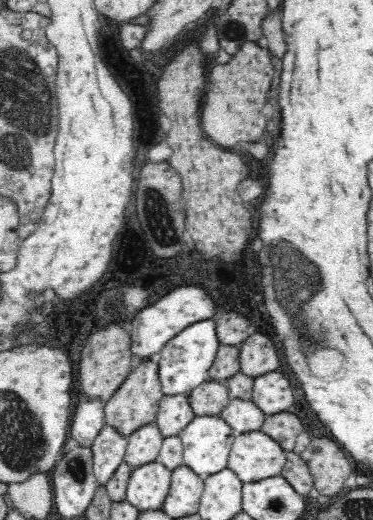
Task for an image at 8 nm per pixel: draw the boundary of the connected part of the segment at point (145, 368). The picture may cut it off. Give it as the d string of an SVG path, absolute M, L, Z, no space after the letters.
M152 359L149 362L134 362L132 371L123 385L117 389L113 397L104 405L105 423L112 427L123 438L128 438L156 421L159 402L163 399L162 385L157 375L157 361Z

